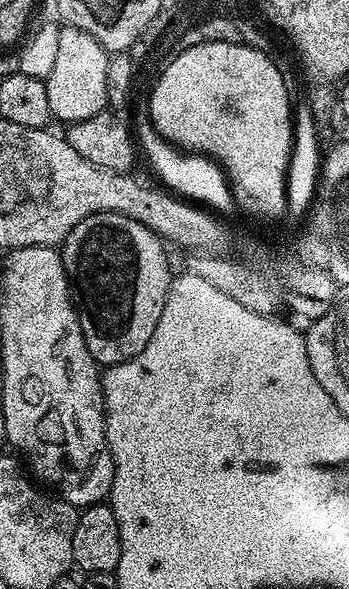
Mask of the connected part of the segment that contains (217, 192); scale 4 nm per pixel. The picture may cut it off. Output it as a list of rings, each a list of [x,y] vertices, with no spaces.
[[[141,96],[141,98],[138,98],[136,97],[133,102],[133,106],[136,106],[134,121],[132,120],[135,138],[140,149],[142,146],[148,164],[157,171],[158,178],[162,180],[160,183],[166,189],[176,193],[178,197],[189,202],[196,202],[214,213],[222,214],[221,212],[229,212],[232,208],[235,208],[233,189],[229,187],[229,181],[225,179],[220,164],[210,160],[209,157],[187,153],[163,139],[155,130],[153,120],[150,118],[148,97]]]

